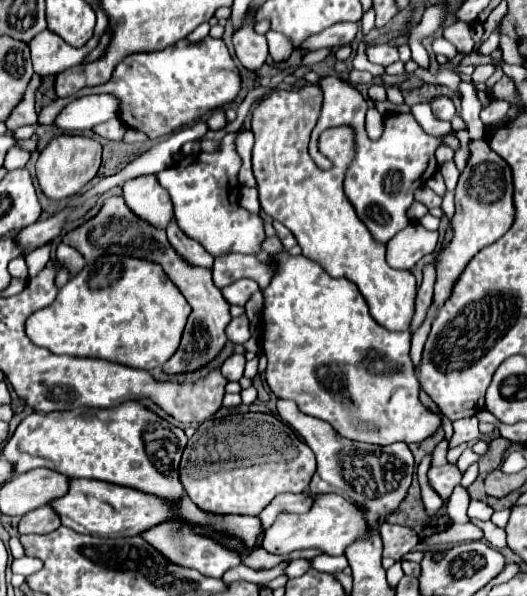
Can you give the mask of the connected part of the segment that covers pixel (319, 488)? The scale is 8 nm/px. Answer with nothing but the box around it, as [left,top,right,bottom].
[276,399,414,527]

